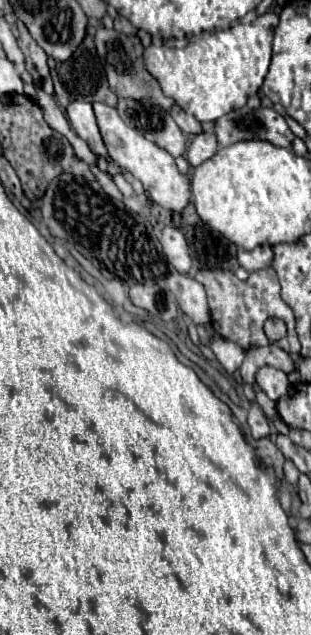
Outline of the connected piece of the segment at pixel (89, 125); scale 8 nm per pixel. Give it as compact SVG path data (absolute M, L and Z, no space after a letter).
M70 101L66 105L66 117L68 117L72 129L78 133L78 137L82 137L90 145L90 149L94 153L108 157L90 103L86 103L86 101Z

